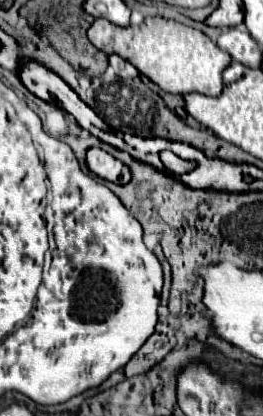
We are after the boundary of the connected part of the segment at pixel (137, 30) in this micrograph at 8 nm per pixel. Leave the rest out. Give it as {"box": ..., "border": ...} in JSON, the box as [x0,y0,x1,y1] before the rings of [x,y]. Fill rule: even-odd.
{"box":[88,18,232,96],"border":[[[96,18],[88,30],[90,42],[106,52],[118,54],[136,66],[136,70],[148,76],[164,92],[188,94],[202,92],[206,96],[218,96],[222,92],[222,70],[232,62],[230,54],[220,50],[204,32],[168,18],[144,18],[140,26],[114,26],[104,18]]]}

